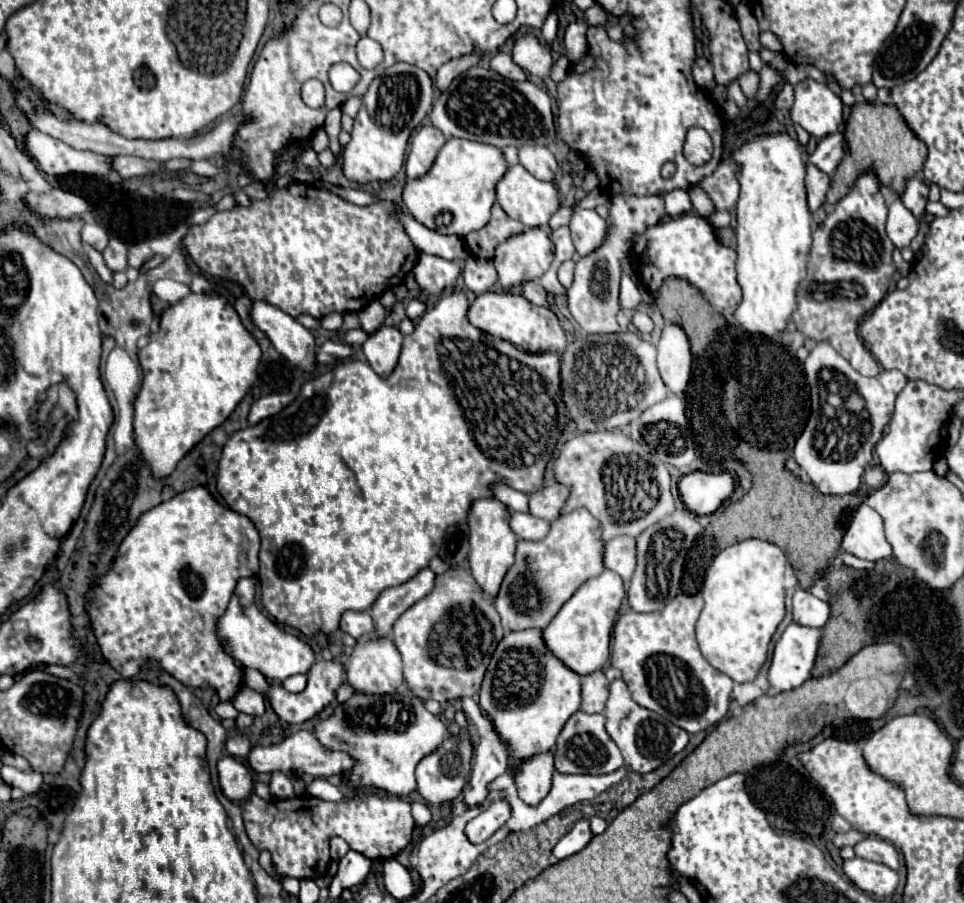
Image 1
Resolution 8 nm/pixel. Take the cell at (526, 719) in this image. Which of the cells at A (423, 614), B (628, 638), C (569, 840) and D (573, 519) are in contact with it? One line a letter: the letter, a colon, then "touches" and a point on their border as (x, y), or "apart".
A: touches (488, 663)
B: apart
C: apart
D: touches (524, 629)

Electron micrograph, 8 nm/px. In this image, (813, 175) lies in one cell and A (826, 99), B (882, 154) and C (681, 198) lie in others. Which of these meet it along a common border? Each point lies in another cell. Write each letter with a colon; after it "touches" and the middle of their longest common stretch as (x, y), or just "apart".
A: apart
B: touches (827, 190)
C: apart

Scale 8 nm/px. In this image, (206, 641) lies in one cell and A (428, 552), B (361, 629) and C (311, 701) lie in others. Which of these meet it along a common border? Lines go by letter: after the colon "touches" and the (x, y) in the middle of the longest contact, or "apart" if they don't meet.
A: touches (255, 527)
B: apart
C: touches (243, 677)

